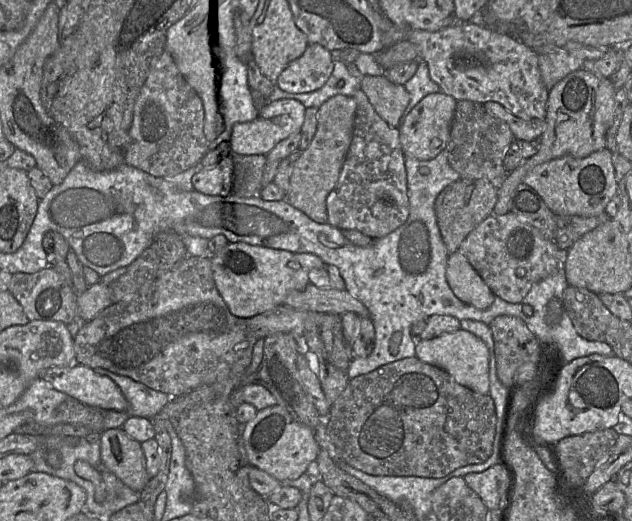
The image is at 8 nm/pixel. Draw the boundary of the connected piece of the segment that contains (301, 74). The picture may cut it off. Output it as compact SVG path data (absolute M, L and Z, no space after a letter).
M310 43L304 53L280 73L275 84L287 92L313 92L326 83L334 69L334 61L331 51Z

